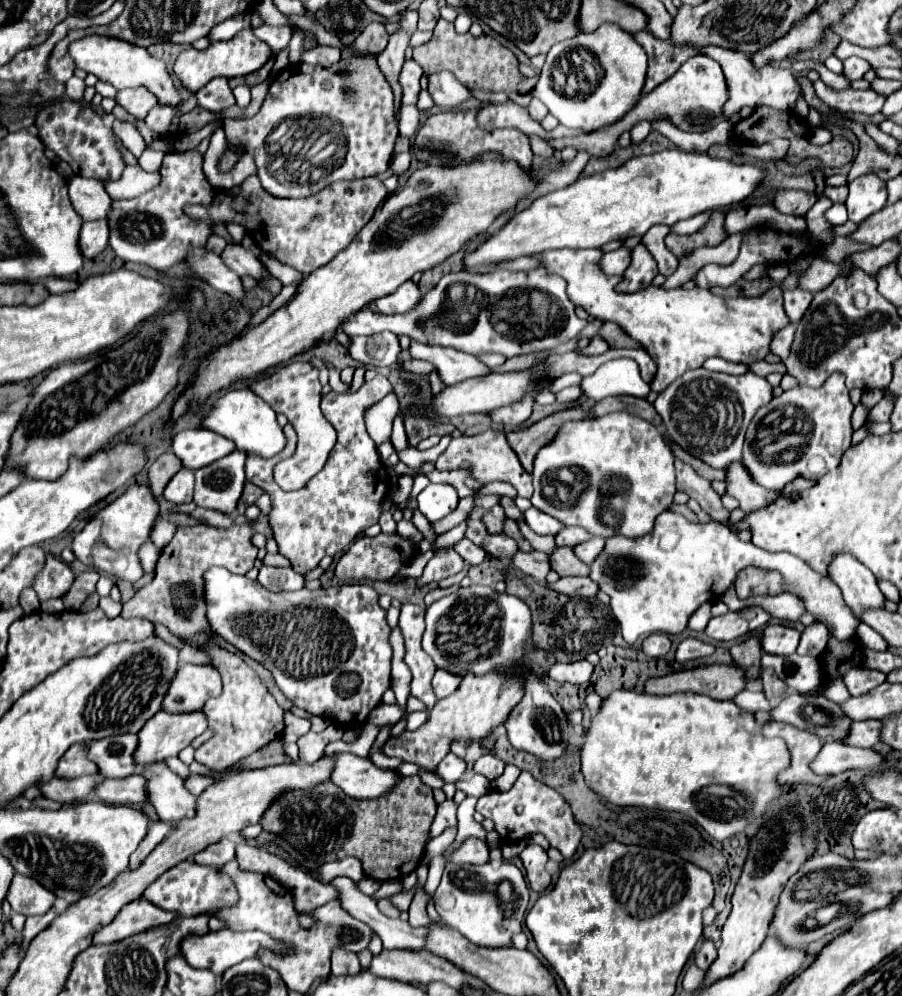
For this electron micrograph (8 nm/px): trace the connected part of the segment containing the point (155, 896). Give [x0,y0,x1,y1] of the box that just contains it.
[144,861,238,917]

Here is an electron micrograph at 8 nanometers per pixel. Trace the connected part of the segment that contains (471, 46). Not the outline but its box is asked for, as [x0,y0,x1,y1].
[414,19,536,93]

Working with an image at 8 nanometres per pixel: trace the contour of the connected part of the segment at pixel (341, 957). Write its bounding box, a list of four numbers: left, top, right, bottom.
[332,949,360,975]

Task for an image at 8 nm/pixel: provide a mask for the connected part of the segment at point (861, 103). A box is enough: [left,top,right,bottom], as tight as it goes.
[813,79,886,115]

